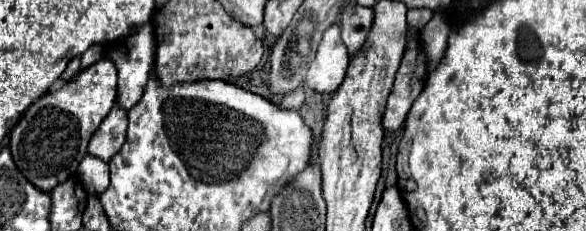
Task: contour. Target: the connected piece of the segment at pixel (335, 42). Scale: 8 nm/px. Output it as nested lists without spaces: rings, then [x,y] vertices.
[[[335,23],[325,31],[319,43],[317,57],[305,75],[305,85],[321,93],[335,91],[341,85],[341,77],[347,71],[347,63],[349,53],[345,49],[345,43],[341,41],[341,29]]]

